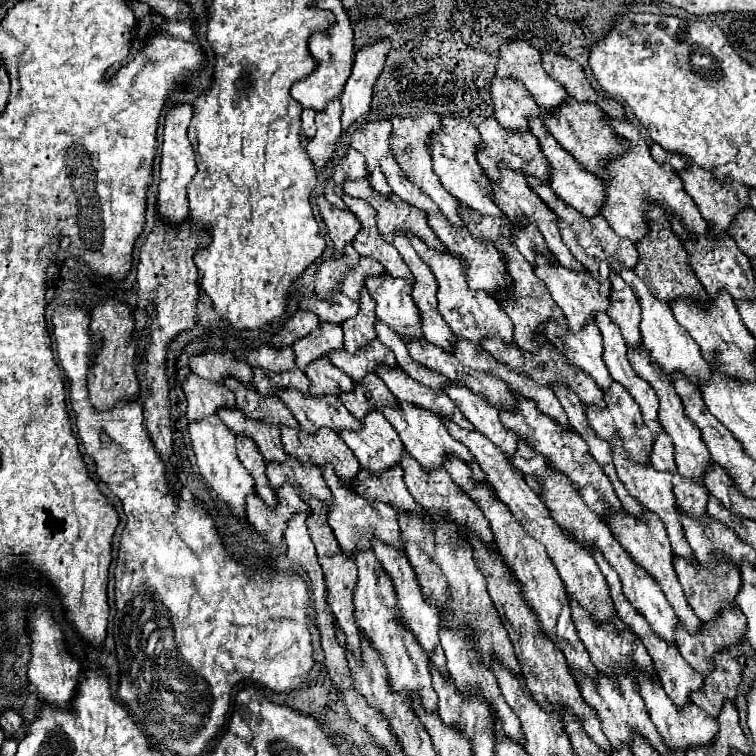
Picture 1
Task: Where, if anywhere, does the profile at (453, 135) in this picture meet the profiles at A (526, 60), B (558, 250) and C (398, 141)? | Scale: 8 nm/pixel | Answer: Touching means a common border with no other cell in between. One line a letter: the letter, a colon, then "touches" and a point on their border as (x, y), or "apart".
A: apart
B: touches (493, 199)
C: touches (432, 163)

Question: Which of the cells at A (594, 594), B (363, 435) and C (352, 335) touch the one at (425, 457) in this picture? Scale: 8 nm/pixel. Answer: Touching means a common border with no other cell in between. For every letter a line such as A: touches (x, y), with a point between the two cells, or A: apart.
A: touches (464, 445)
B: touches (393, 428)
C: apart

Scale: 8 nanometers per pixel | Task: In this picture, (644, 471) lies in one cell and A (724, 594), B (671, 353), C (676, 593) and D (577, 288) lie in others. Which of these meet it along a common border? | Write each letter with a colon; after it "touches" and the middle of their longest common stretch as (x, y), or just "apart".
A: touches (683, 556)
B: apart
C: touches (663, 526)
D: apart

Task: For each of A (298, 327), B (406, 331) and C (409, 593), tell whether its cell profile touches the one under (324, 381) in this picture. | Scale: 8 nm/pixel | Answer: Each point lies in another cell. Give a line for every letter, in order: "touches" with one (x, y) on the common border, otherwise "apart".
A: apart
B: apart
C: apart

